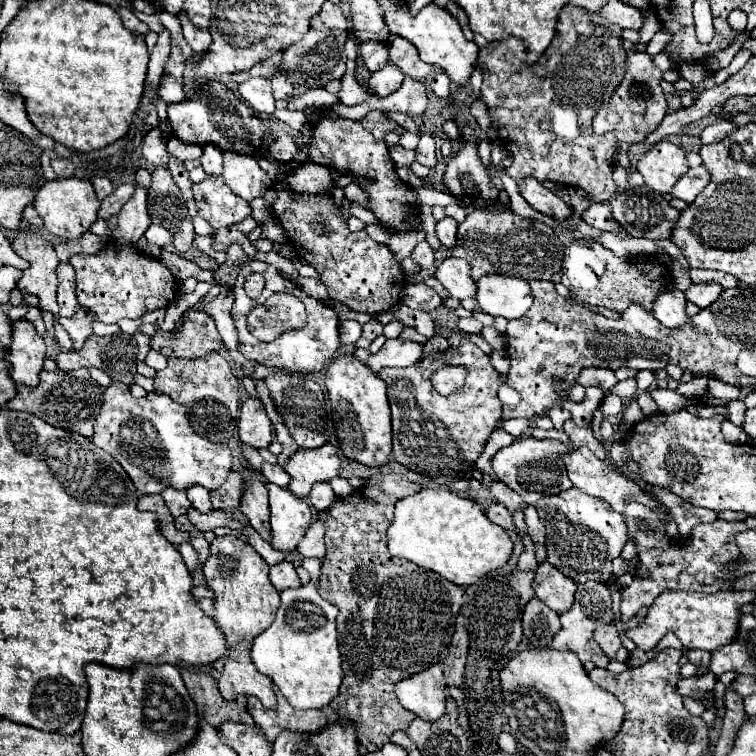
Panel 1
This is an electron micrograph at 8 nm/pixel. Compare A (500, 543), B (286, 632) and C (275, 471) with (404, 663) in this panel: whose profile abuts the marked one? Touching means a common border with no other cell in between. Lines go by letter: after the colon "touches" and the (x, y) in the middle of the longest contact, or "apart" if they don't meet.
A: touches (410, 560)
B: touches (337, 638)
C: apart

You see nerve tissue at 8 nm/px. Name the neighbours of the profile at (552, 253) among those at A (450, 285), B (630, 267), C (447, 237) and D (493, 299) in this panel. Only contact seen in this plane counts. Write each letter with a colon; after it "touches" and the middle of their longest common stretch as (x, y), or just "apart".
A: touches (469, 264)
B: touches (562, 258)
C: touches (455, 235)
D: touches (505, 275)

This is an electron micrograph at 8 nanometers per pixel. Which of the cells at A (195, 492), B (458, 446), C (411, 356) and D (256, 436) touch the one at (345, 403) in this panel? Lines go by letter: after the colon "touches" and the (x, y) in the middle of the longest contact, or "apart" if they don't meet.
A: apart
B: touches (390, 413)
C: touches (370, 368)
D: apart

